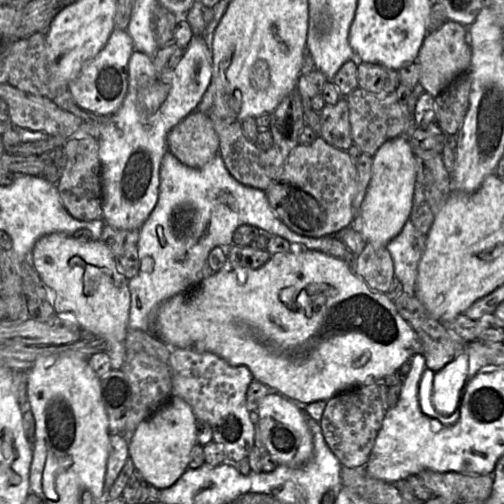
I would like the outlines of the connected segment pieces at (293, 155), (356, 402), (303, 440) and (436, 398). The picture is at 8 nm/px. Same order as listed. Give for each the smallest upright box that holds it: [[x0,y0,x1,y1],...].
[[264,136,356,238],[320,383,385,467],[258,394,313,468],[428,353,468,416]]

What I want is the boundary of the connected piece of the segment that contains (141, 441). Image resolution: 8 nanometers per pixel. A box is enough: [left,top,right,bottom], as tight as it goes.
[129,396,197,489]

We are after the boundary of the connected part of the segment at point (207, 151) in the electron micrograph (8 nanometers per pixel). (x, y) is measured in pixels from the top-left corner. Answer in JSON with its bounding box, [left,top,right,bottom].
[167,110,219,168]

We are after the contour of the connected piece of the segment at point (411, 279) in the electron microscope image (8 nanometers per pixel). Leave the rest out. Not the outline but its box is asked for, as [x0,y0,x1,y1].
[386,219,426,295]

